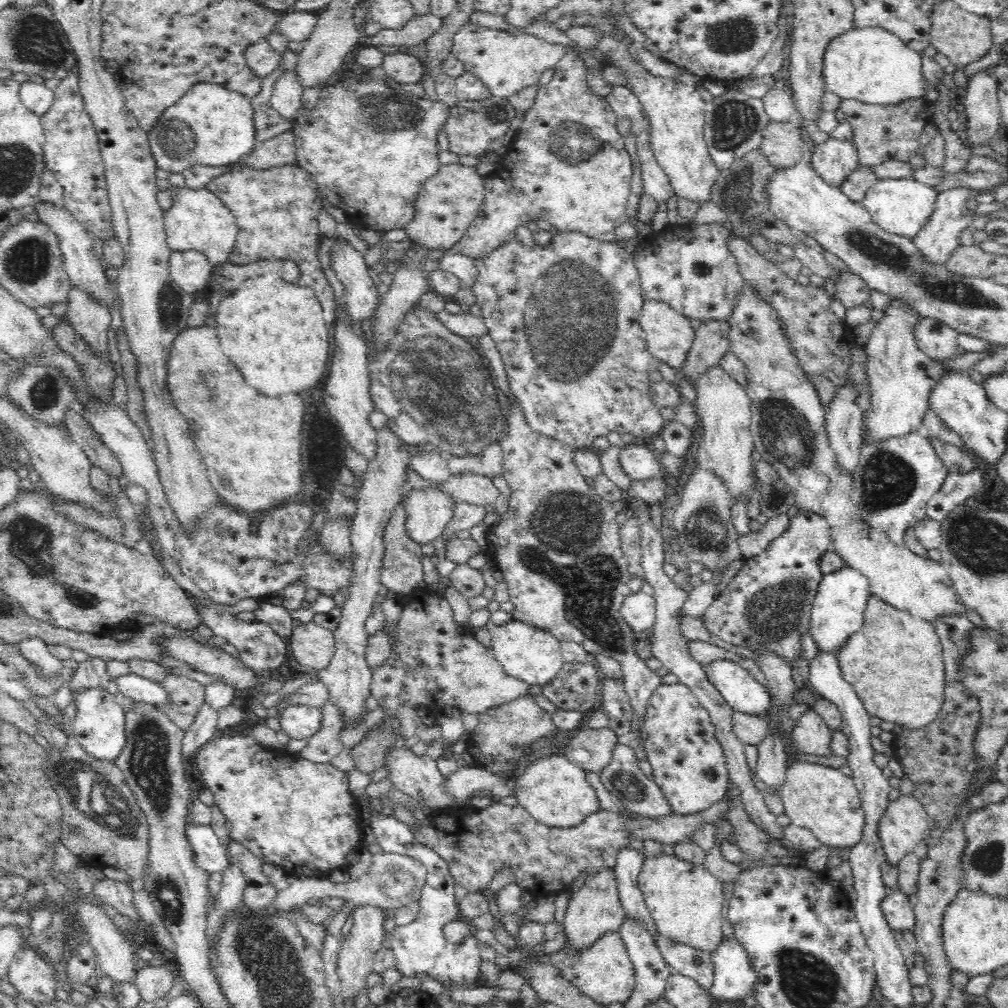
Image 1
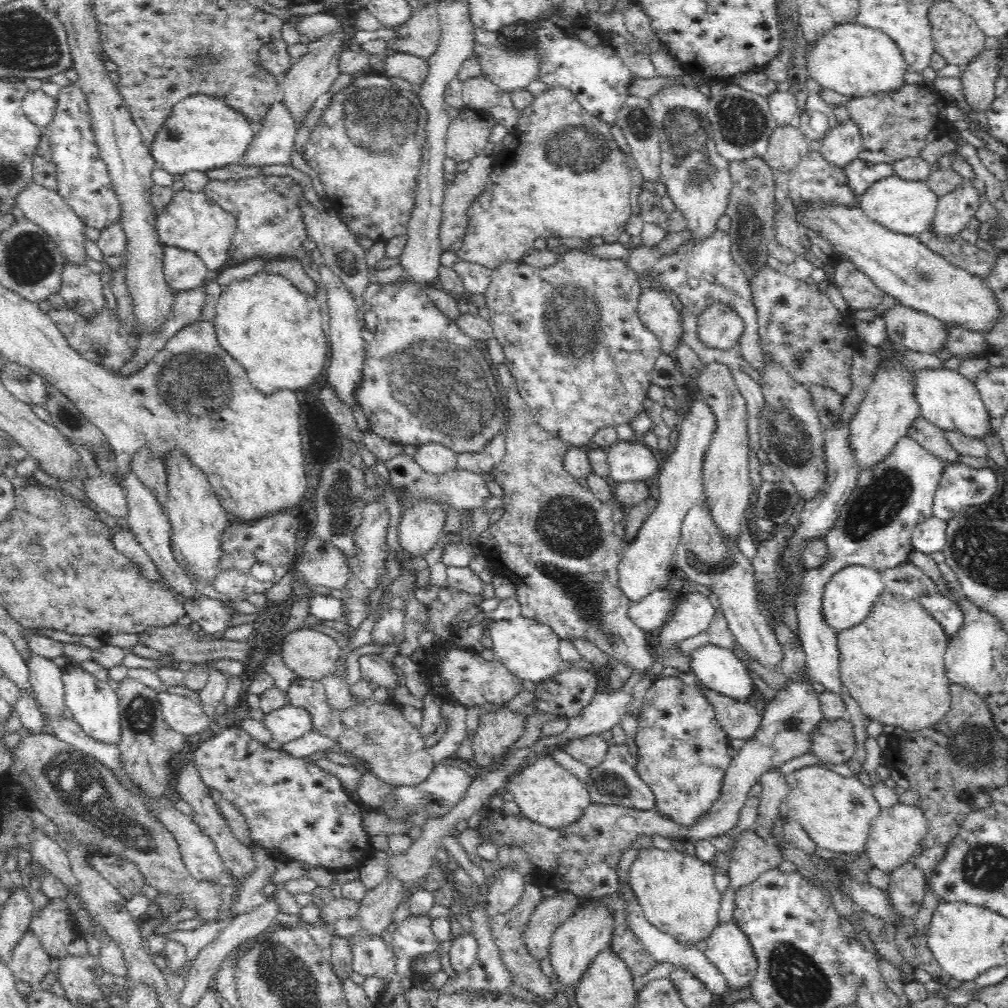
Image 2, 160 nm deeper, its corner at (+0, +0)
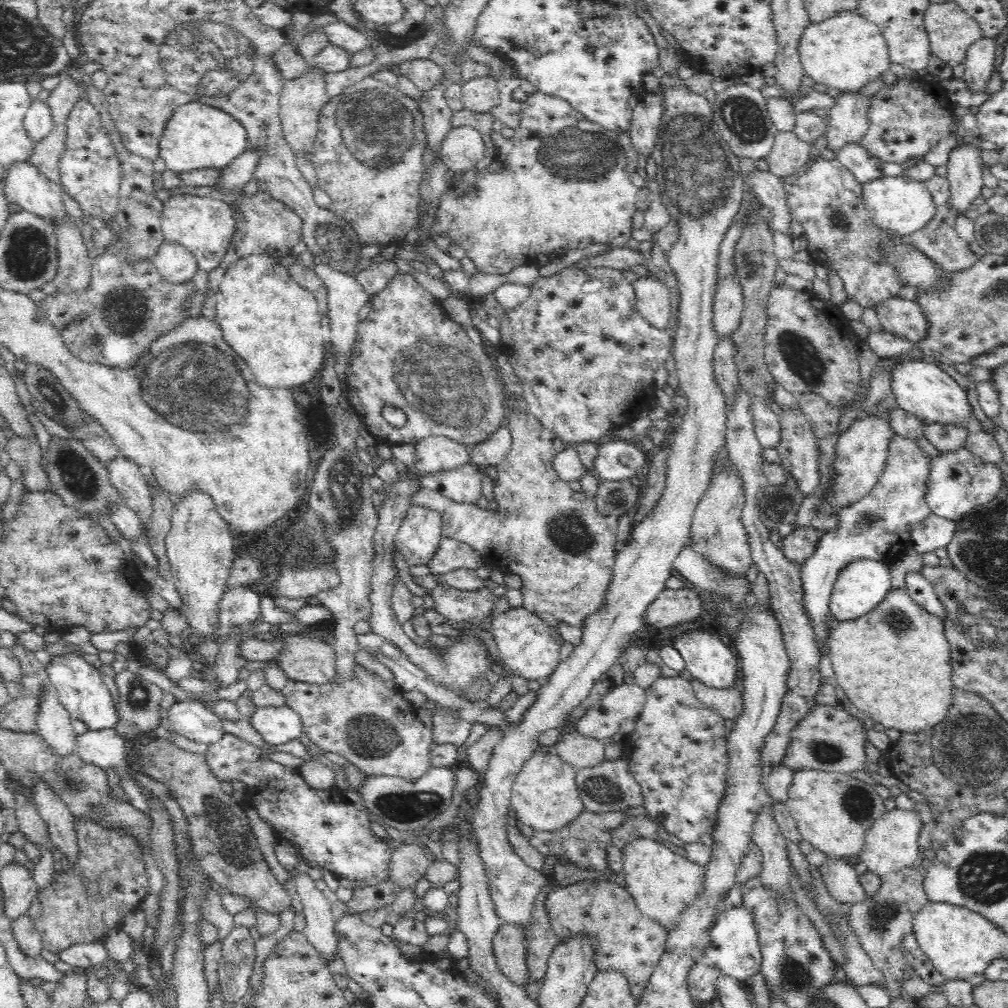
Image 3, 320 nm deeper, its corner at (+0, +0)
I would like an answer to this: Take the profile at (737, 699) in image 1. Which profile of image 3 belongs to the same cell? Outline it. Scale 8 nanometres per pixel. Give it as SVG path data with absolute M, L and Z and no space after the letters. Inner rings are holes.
M703 626L691 628L682 631L682 634L674 638L672 646L680 653L682 659L686 662L686 670L692 675L692 678L703 682L705 686L716 689L728 689L738 678L739 660L734 656L734 652L720 640L717 632L710 633ZM702 628L702 630L698 630Z

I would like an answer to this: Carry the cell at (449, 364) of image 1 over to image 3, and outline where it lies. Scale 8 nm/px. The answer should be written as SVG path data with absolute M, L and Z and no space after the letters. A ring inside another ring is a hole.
M398 271L394 278L388 283L388 286L380 291L380 294L373 296L372 309L368 318L360 322L358 333L356 334L356 342L352 344L350 350L350 366L346 370L347 375L344 381L345 390L349 397L352 410L361 418L364 433L370 438L371 442L380 442L384 445L401 445L416 444L427 436L447 436L460 444L472 448L486 440L496 429L505 423L508 408L505 404L505 392L502 385L500 373L497 372L496 361L491 361L490 355L484 351L484 347L478 343L474 343L469 338L467 331L452 321L441 305L441 300L436 298L434 294L422 287L422 284L416 281L416 278L410 274Z

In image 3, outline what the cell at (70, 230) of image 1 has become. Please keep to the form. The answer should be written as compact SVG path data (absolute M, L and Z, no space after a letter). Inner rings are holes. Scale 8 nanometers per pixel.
M29 159L16 160L4 176L3 188L8 201L16 202L23 211L36 214L48 222L62 219L65 216L60 183L54 183L46 178Z

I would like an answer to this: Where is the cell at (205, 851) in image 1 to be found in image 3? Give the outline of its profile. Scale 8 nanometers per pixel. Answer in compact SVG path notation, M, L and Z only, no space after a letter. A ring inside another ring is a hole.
M115 729L90 730L78 736L78 755L84 762L100 768L117 768L121 776L131 766L126 761L125 738Z

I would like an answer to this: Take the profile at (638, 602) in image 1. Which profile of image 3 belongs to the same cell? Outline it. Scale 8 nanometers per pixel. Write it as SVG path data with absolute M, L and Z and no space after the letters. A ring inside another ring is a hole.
M683 587L677 590L664 589L645 612L645 622L652 624L654 628L669 628L678 624L688 622L701 622L702 614L705 609L702 608L702 599L693 589Z

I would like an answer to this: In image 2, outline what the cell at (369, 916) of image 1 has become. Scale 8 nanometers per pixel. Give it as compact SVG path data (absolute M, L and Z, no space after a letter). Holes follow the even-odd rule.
M387 874L378 886L367 891L360 900L361 930L371 936L380 936L392 922L394 911L407 895L403 882Z

